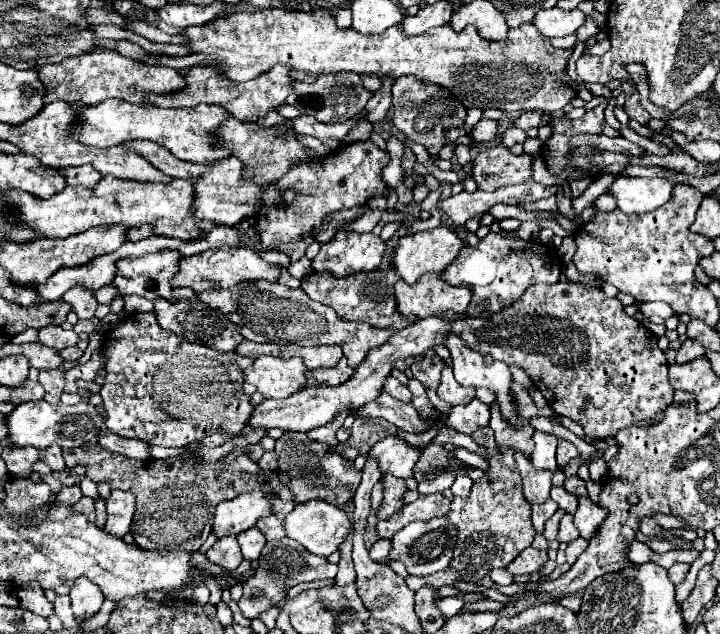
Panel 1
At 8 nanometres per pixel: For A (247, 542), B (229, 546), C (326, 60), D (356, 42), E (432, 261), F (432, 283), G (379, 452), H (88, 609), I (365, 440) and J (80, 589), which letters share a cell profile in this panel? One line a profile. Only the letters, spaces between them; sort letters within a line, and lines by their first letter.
A
B
C D
E
F
G
H J
I

